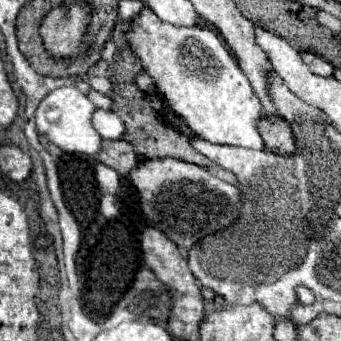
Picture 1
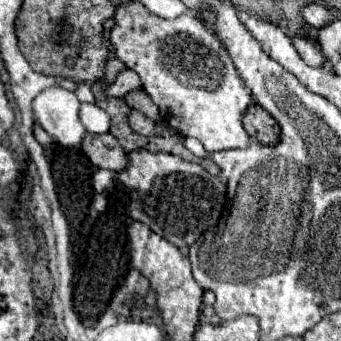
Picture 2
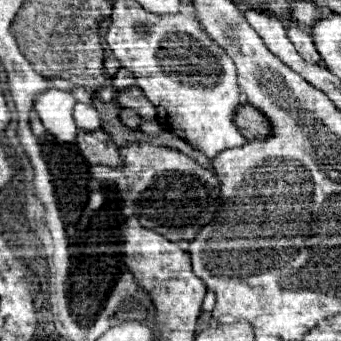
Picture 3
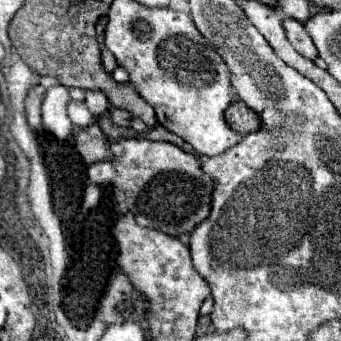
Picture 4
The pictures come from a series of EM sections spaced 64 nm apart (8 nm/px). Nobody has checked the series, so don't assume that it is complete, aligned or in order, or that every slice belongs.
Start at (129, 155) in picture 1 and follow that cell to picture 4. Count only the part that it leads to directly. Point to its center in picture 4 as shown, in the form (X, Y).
(93, 147)

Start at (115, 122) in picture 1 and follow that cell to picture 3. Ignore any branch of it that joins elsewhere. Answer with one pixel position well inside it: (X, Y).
(87, 117)

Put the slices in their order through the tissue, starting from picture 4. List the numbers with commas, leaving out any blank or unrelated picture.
4, 3, 2, 1

